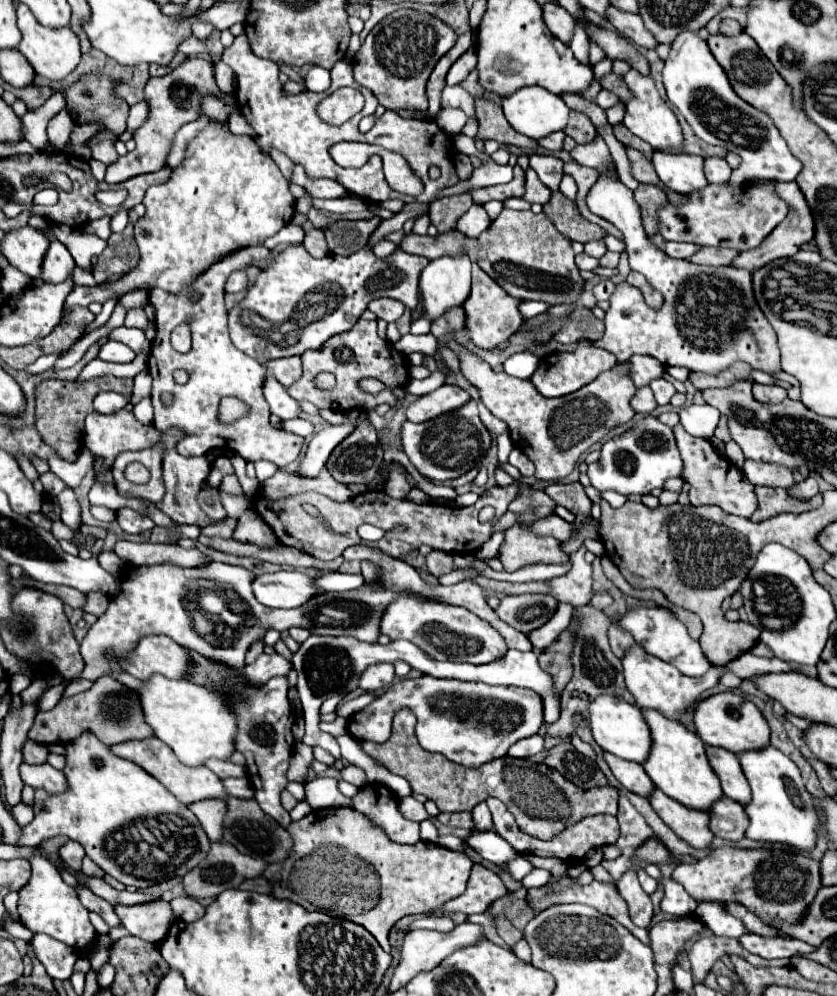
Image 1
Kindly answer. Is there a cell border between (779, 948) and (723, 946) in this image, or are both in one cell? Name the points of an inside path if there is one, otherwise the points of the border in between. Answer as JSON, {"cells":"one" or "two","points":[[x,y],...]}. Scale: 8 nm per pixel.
{"cells":"two","points":[[739,939],[739,941],[742,943],[743,949],[746,949],[748,952],[751,952],[752,954],[757,954],[759,957],[767,959],[790,959]]}

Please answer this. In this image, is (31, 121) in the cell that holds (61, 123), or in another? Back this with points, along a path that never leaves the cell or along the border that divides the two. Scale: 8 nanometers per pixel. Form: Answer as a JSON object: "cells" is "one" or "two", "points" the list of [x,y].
{"cells":"two","points":[[49,142],[47,127],[50,120],[62,108],[68,106]]}

